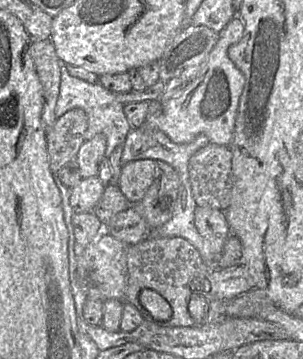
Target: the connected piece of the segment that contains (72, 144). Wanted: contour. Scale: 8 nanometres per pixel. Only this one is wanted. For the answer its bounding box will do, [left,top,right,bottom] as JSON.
[46,108,88,174]

